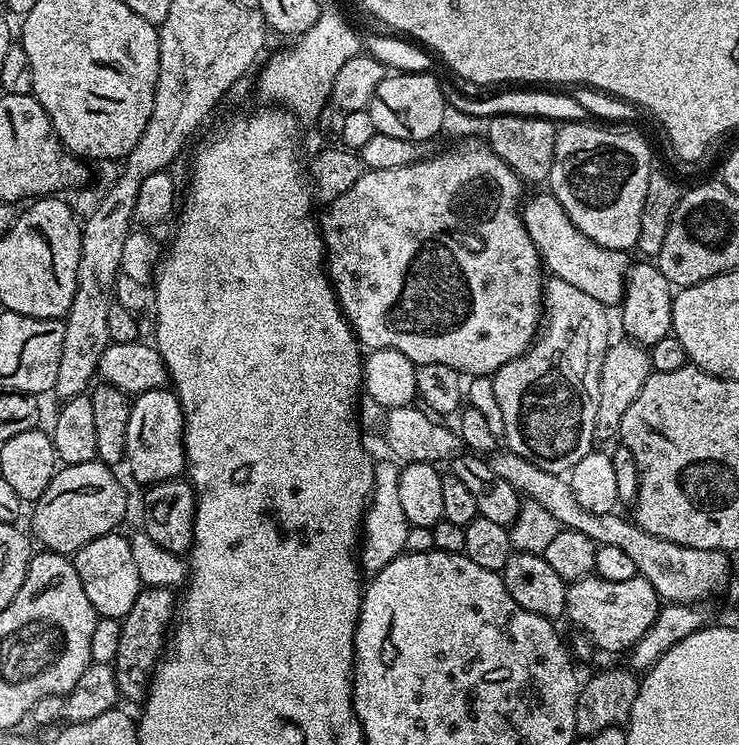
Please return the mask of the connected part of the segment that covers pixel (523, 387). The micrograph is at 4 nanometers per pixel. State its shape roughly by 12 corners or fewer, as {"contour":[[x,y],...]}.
{"contour":[[544,285],[491,380],[507,451],[571,473],[597,443],[609,309]]}

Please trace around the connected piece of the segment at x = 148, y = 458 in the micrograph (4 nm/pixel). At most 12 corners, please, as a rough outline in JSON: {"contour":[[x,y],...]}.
{"contour":[[167,387],[131,401],[126,465],[143,486],[185,471],[184,407]]}

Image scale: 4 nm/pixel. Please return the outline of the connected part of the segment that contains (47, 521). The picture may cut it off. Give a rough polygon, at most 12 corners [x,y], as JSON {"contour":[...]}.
{"contour":[[99,460],[61,467],[34,501],[49,552],[124,523],[130,492]]}

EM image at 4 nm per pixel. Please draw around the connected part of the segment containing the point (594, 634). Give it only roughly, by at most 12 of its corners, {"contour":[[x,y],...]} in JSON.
{"contour":[[642,575],[568,584],[567,619],[627,653],[662,601]]}

